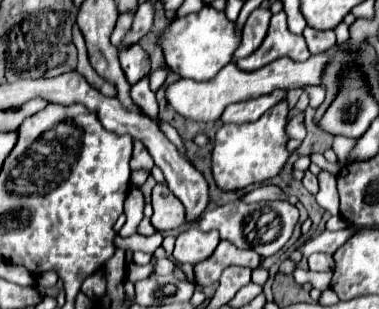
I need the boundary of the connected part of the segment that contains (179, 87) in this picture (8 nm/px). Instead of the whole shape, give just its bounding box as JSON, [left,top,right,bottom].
[166,55,326,121]

